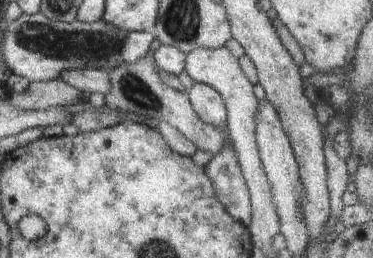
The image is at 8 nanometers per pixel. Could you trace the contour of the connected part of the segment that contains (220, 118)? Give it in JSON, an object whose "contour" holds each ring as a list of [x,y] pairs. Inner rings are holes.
{"contour":[[[194,83],[186,90],[188,100],[192,103],[198,118],[216,128],[226,127],[227,108],[225,100],[212,88],[204,83]]]}

